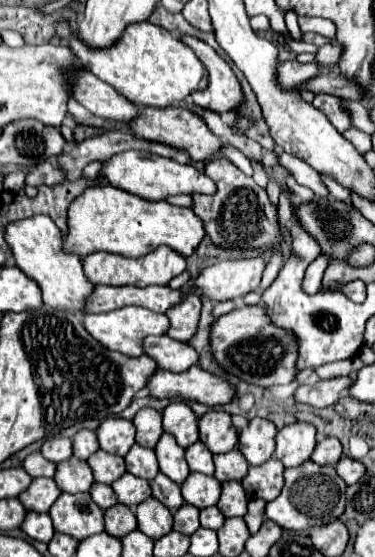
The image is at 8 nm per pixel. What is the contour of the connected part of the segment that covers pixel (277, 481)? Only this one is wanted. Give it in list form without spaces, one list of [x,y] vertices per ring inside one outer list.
[[[269,459],[259,467],[249,467],[247,477],[241,481],[247,493],[247,499],[265,499],[273,501],[283,487],[285,467],[277,459]]]

